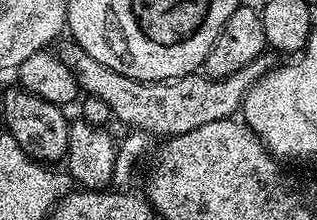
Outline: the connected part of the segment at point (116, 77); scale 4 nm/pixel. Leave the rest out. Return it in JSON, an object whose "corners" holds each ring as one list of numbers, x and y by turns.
{"corners":[[66,40,59,47,59,53,63,64,67,64,67,68,71,68,77,77,78,87,86,95,103,100,116,121,129,126,125,128,149,136,161,134,165,138,173,138,183,132,195,132,195,128,203,124,234,117,241,109,245,93,275,65,274,59,262,56,226,78,208,78,205,73,198,72,162,82,140,82,107,68,107,64,99,64,95,56,83,52,83,48,72,40]]}

